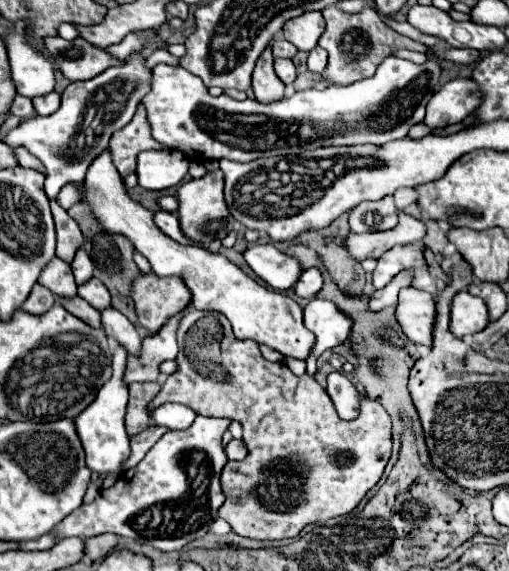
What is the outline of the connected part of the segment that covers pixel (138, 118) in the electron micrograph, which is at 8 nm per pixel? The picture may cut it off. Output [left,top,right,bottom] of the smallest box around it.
[110,104,164,178]

